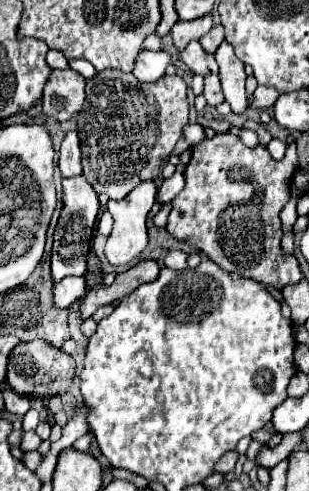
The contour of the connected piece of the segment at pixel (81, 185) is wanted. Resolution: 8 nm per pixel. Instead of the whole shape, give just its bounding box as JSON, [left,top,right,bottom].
[51,175,97,281]

